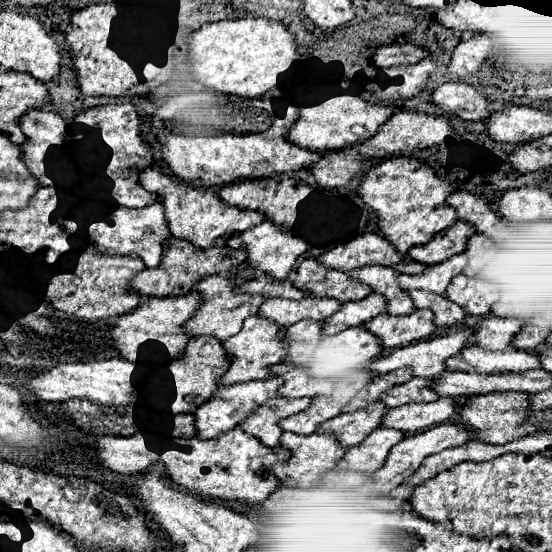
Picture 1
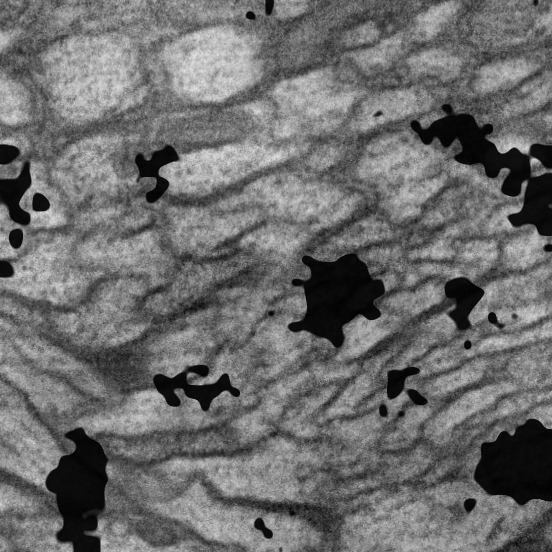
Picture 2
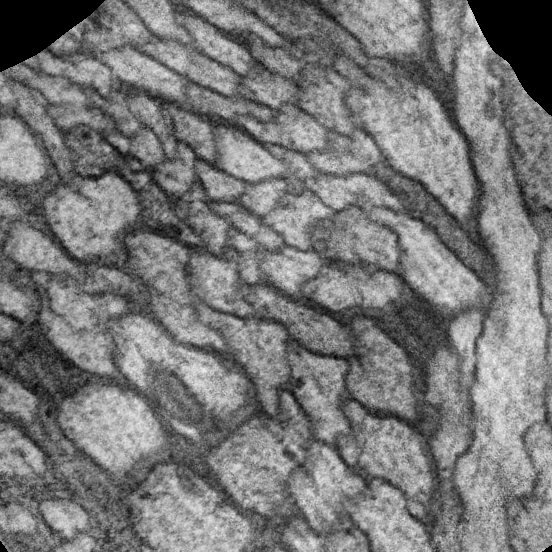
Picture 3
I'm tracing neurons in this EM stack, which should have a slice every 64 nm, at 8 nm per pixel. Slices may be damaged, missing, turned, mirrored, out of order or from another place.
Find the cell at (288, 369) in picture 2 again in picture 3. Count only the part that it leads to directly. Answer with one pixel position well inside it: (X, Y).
(291, 219)

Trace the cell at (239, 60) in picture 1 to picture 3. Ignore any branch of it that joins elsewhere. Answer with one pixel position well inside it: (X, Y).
(113, 425)

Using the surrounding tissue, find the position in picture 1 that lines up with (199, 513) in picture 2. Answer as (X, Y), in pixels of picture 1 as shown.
(155, 494)

